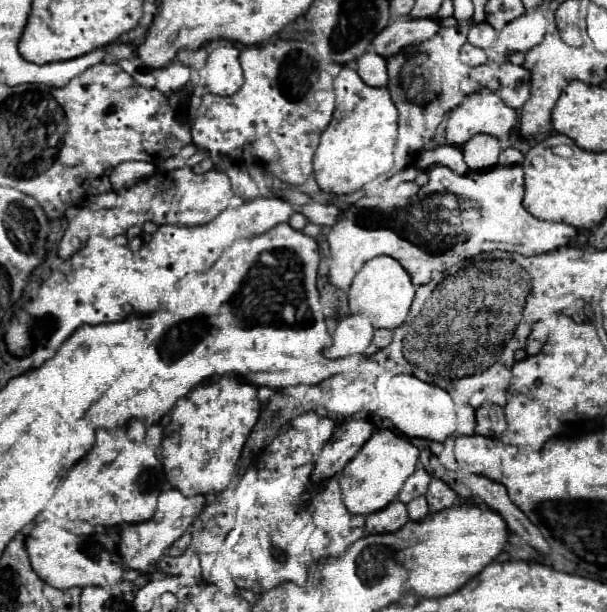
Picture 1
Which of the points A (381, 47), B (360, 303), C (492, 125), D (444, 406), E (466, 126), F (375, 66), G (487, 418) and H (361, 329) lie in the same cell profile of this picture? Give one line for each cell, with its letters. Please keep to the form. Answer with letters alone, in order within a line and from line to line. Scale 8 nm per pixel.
A
B
C E
D
F
G
H

